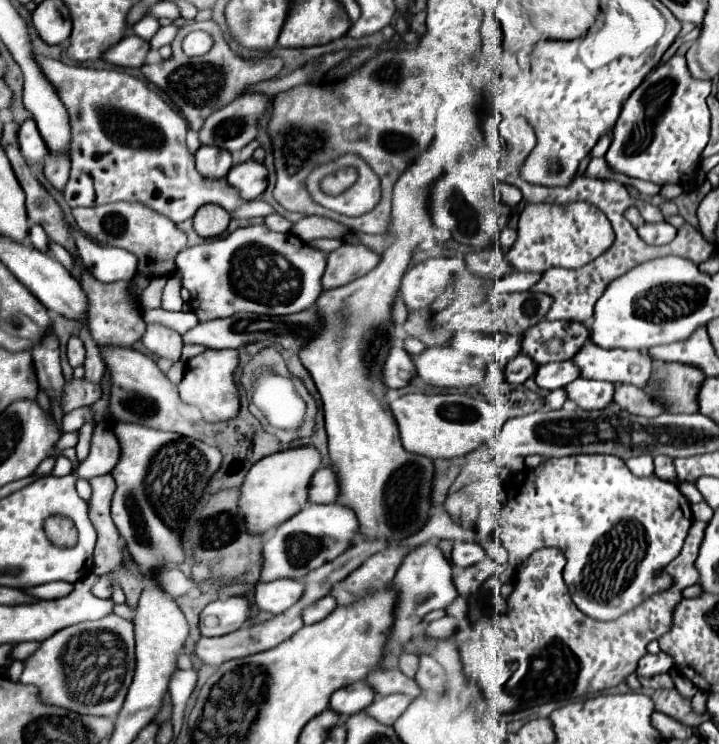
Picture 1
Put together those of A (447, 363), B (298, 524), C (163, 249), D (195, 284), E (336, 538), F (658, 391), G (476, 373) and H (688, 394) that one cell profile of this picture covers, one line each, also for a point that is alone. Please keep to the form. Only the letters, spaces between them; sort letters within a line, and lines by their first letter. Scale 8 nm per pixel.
A G
B E
C
D
F H

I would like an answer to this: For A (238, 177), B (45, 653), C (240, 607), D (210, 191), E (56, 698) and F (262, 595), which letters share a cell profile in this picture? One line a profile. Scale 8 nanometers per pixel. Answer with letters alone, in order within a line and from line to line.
A
B E
C
D
F

